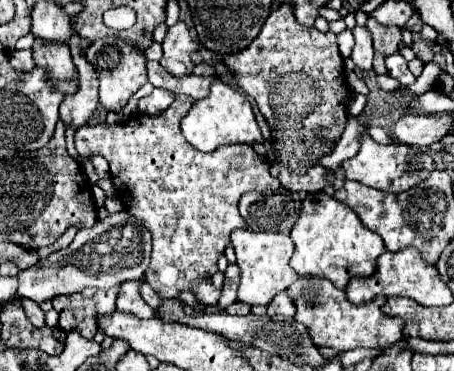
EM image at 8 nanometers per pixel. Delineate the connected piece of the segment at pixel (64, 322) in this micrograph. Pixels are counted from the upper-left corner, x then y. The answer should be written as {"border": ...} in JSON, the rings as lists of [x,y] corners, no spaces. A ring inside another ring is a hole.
{"border":[[[120,286],[100,290],[100,288],[86,288],[82,292],[70,294],[70,296],[56,296],[52,300],[54,310],[60,314],[58,328],[68,332],[68,328],[76,328],[86,336],[86,340],[92,340],[98,332],[96,316],[98,314],[112,314],[116,310],[116,294]]]}

